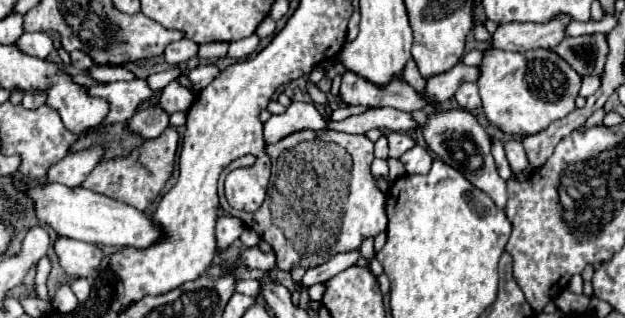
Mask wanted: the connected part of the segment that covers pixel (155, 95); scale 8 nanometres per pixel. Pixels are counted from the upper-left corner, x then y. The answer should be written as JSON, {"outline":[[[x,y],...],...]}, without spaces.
{"outline":[[[129,80],[129,82],[111,82],[111,84],[97,84],[97,86],[85,86],[85,92],[89,96],[105,98],[109,102],[109,114],[105,116],[105,122],[101,126],[111,126],[117,122],[127,122],[137,106],[143,100],[157,102],[161,92],[153,92],[145,80]]]}

